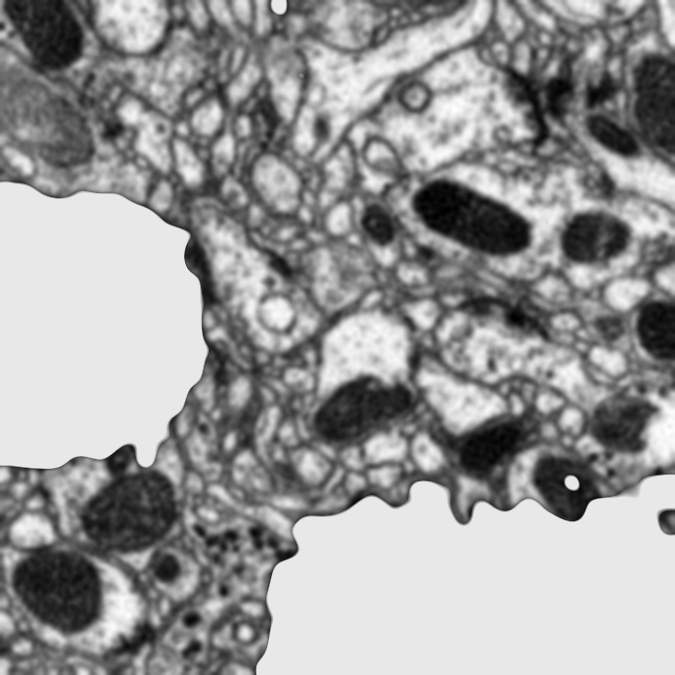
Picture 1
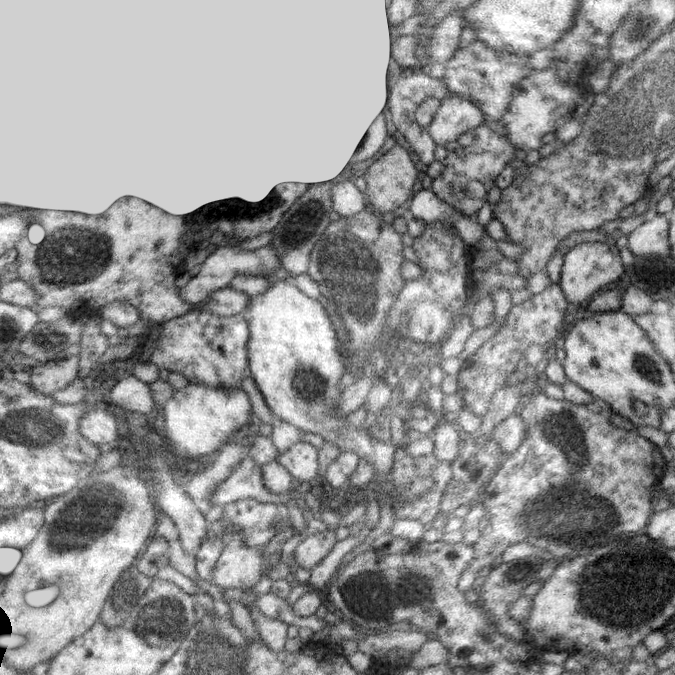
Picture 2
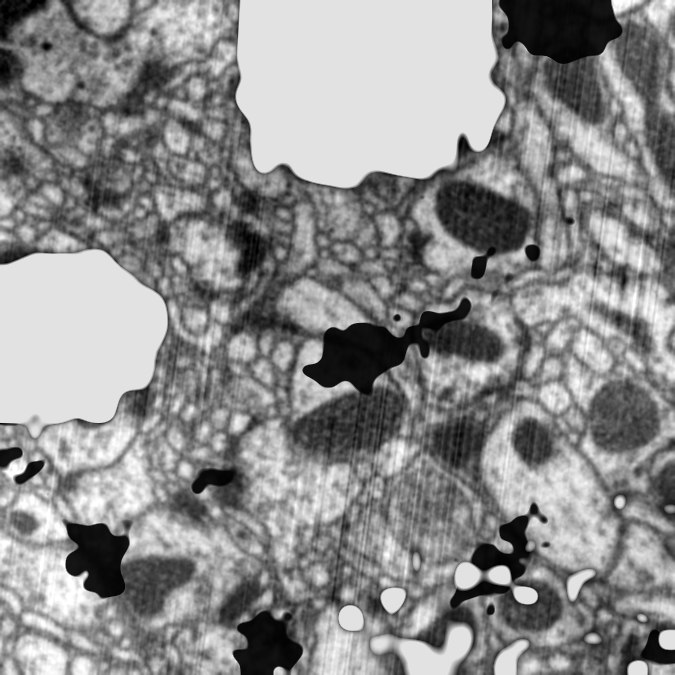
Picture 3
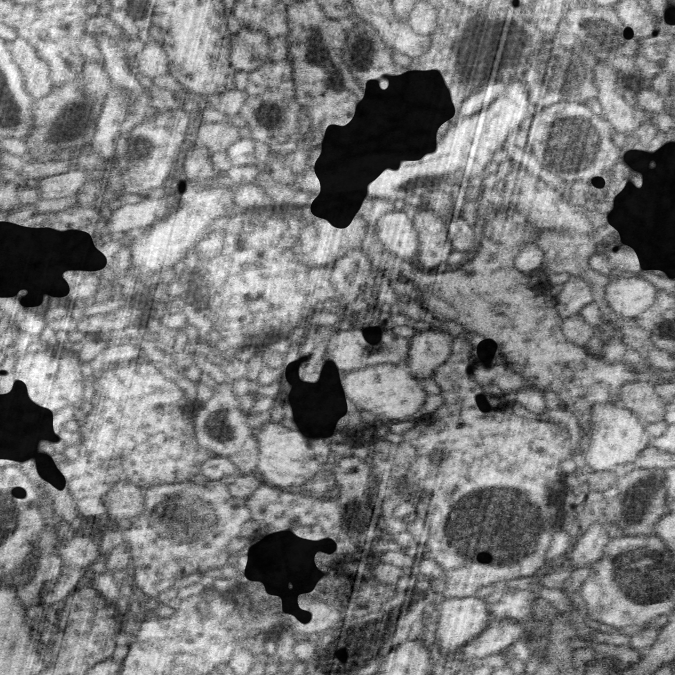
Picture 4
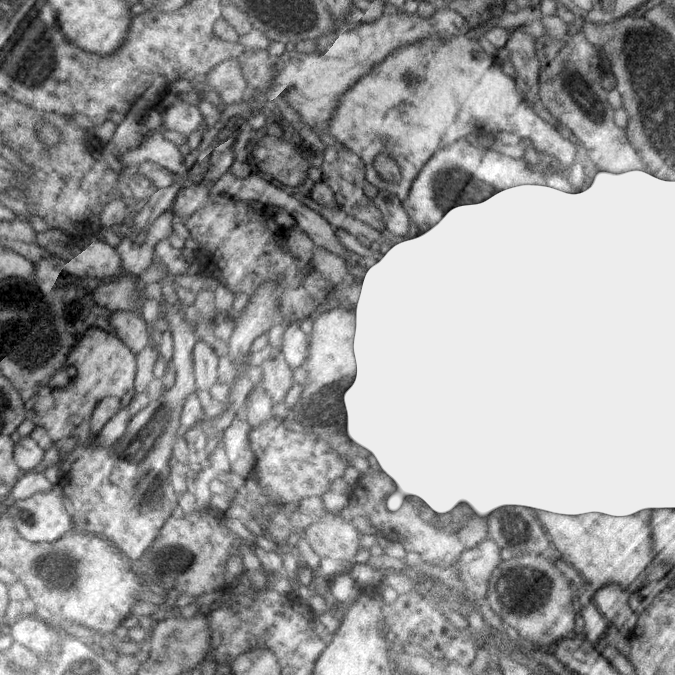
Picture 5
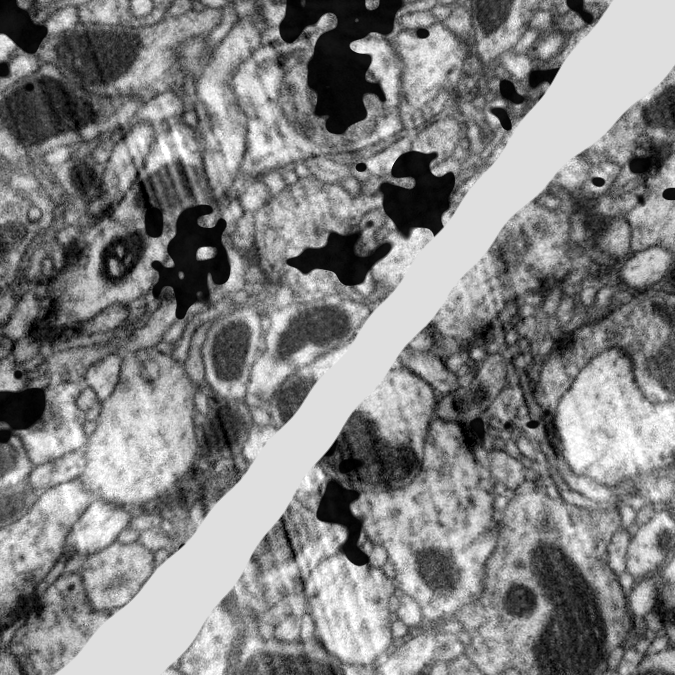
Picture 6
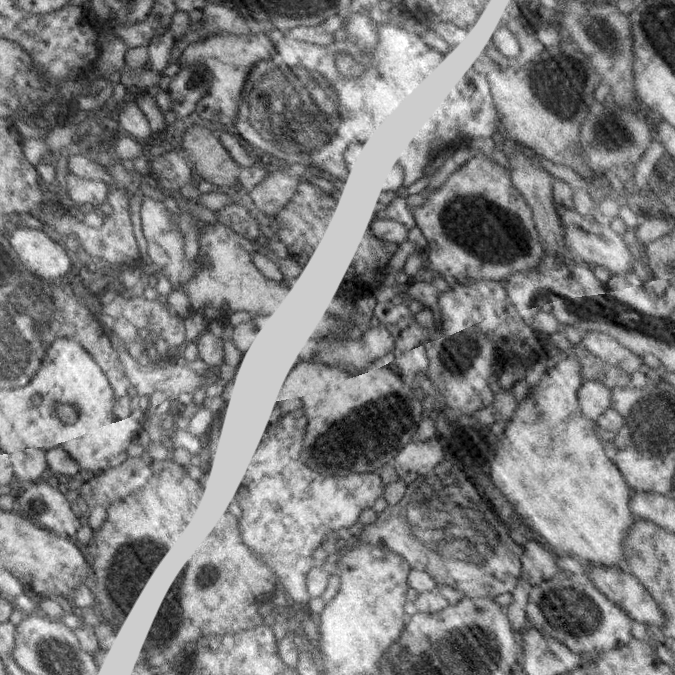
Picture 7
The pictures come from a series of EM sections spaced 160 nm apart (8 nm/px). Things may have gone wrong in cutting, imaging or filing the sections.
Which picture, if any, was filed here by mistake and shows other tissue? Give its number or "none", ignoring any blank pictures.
4

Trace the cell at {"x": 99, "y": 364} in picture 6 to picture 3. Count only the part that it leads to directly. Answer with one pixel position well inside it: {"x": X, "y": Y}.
{"x": 555, "y": 398}

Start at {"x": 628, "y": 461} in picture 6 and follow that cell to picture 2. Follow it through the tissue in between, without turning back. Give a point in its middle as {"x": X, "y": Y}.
{"x": 611, "y": 357}

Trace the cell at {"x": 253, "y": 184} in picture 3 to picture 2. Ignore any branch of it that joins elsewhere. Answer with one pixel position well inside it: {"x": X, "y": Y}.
{"x": 391, "y": 178}

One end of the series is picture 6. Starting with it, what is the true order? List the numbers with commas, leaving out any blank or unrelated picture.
6, 7, 3, 5, 1, 2

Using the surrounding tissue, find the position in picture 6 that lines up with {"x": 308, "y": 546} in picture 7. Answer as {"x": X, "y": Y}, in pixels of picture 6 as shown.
{"x": 403, "y": 562}

